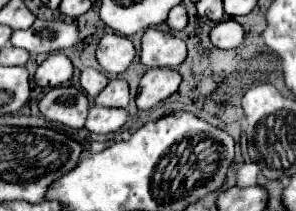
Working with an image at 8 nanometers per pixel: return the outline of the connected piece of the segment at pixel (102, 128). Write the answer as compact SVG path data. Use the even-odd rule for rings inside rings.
M93 104L89 108L87 124L85 128L95 134L109 134L119 130L127 122L127 110L117 110L117 108L103 108Z

